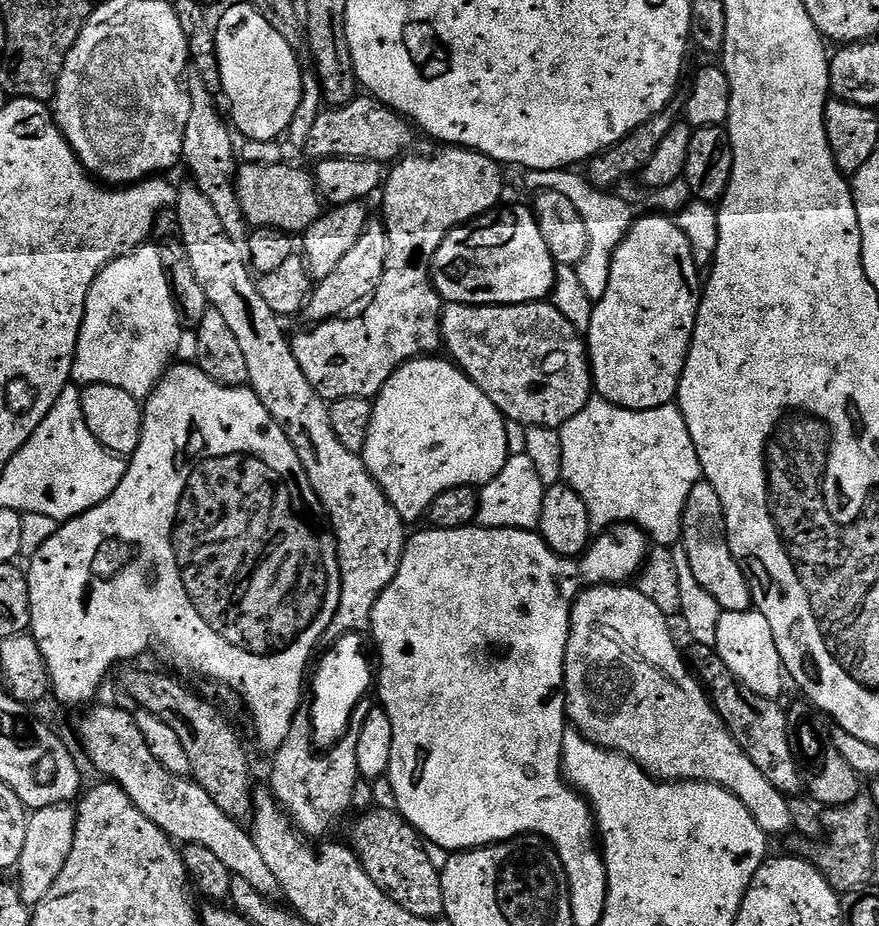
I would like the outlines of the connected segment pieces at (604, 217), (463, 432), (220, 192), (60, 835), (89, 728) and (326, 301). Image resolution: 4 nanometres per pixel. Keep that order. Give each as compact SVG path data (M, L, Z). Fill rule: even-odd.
M555 168L545 172L528 170L523 175L522 184L525 189L532 188L531 190L563 194L565 198L570 198L570 202L574 202L574 210L578 210L578 214L582 216L582 222L586 222L586 234L588 235L586 258L582 258L582 262L575 265L575 270L589 298L593 302L601 300L606 294L608 267L614 250L624 241L624 236L632 228L634 213L632 213L631 206L622 197L612 196L616 194L611 191L595 188L581 173L579 176L576 170L568 168Z
M417 358L408 361L388 379L386 386L382 386L380 393L374 397L370 434L366 438L366 446L362 453L369 474L378 482L378 486L386 494L386 498L392 503L394 510L398 510L398 514L405 522L412 522L419 516L421 519L434 502L434 498L438 498L438 494L442 494L446 490L488 484L496 477L498 470L502 470L502 466L506 466L510 455L510 449L508 449L509 425L506 423L505 416L498 410L498 406L494 406L494 402L490 402L490 398L486 398L486 394L482 394L482 390L478 390L476 383L461 368L456 367L451 359L436 359L440 358Z
M189 79L187 86L190 94L190 118L186 122L184 135L183 167L188 167L189 174L193 176L189 177L196 187L202 190L202 194L206 194L206 198L210 198L210 206L214 206L218 218L222 218L226 234L230 234L230 238L234 241L243 241L246 236L246 221L236 193L238 144L237 141L232 141L233 129L225 117L225 121L220 117L220 112L216 109L217 97L212 96L210 90L206 90L202 81Z
M55 804L49 808L37 808L28 817L26 830L26 846L22 846L18 873L20 897L25 904L35 906L50 894L50 886L62 874L62 866L66 866L66 858L70 858L70 850L74 846L74 830L76 829L76 808Z
M89 707L85 711L89 712L80 720L80 740L84 743L84 752L92 759L93 766L104 775L101 777L115 782L122 790L126 790L134 806L138 806L138 810L142 810L142 814L146 814L146 818L150 818L150 822L154 822L154 826L158 826L158 830L165 832L172 841L184 846L197 844L210 850L210 854L214 854L223 862L232 871L233 876L246 878L246 882L250 882L250 886L254 886L258 894L269 898L279 897L281 891L278 878L274 878L270 866L262 858L256 843L252 841L251 831L241 821L231 820L226 814L222 814L214 798L210 798L210 794L206 794L206 790L202 790L202 786L195 780L176 776L170 770L166 770L162 762L158 762L158 758L150 754L150 746L146 746L146 738L142 738L142 730L138 728L136 717L131 711L128 713L124 708L96 707Z
M369 219L364 233L358 238L358 242L354 242L351 250L346 250L338 267L315 285L316 289L304 308L304 316L309 320L307 323L315 326L323 324L325 320L347 317L353 310L363 309L382 282L387 253L388 231L379 219Z

